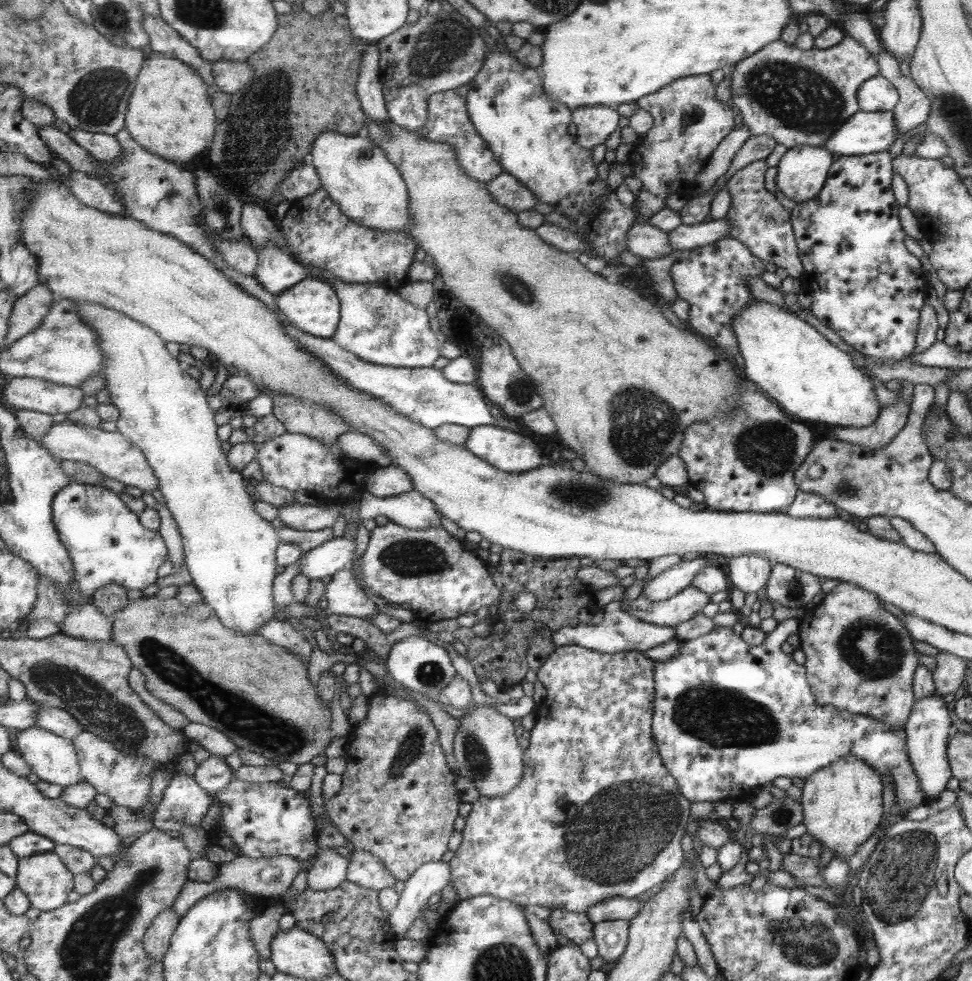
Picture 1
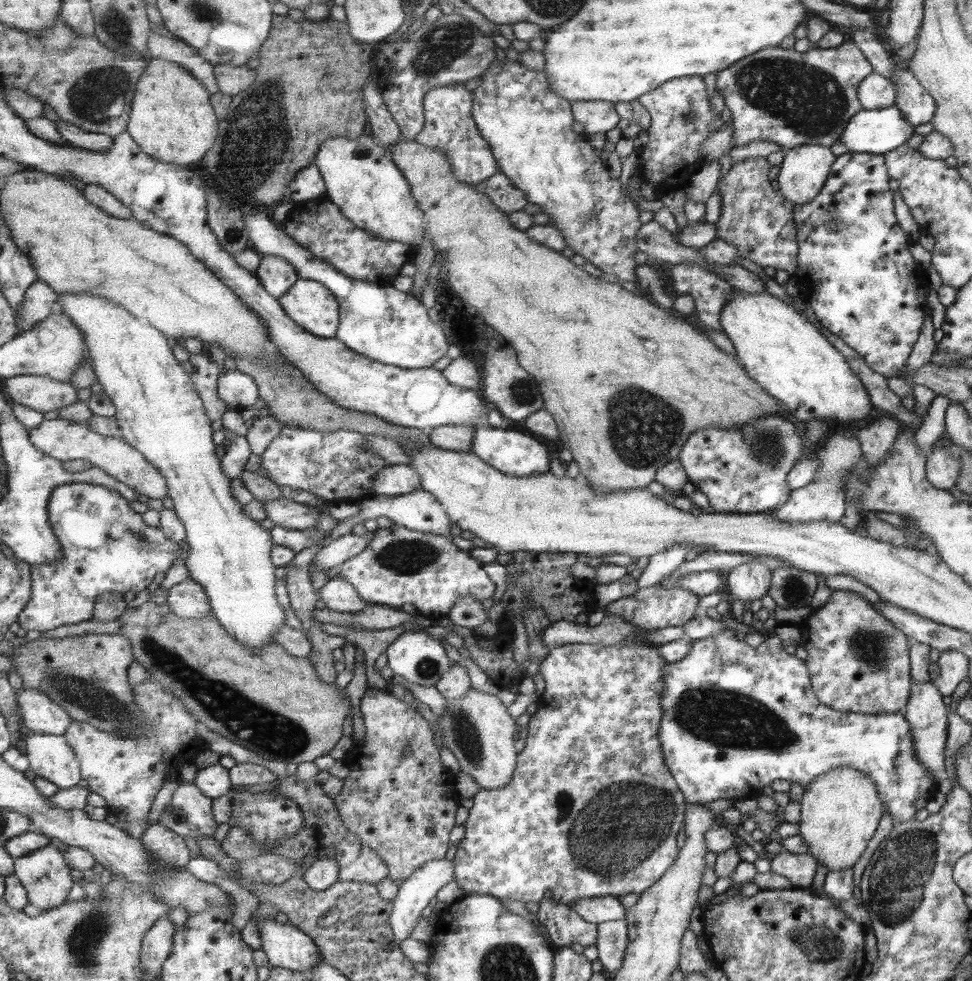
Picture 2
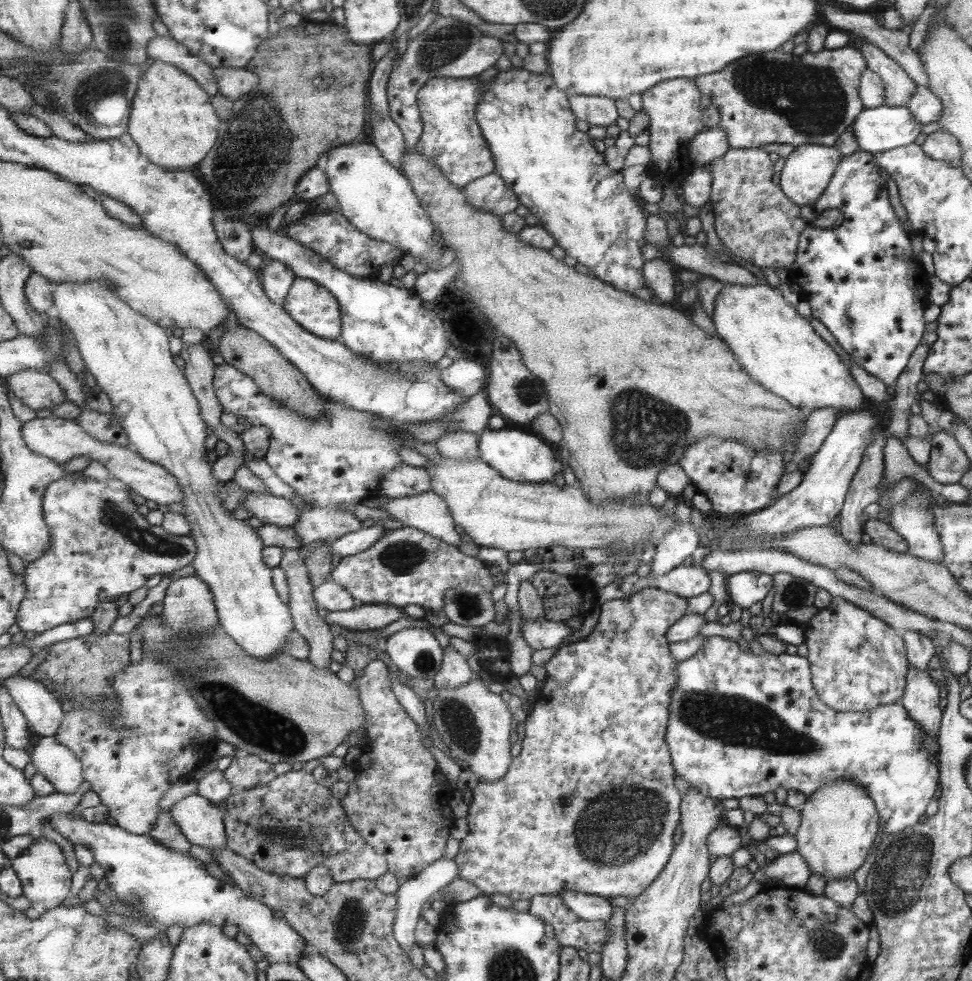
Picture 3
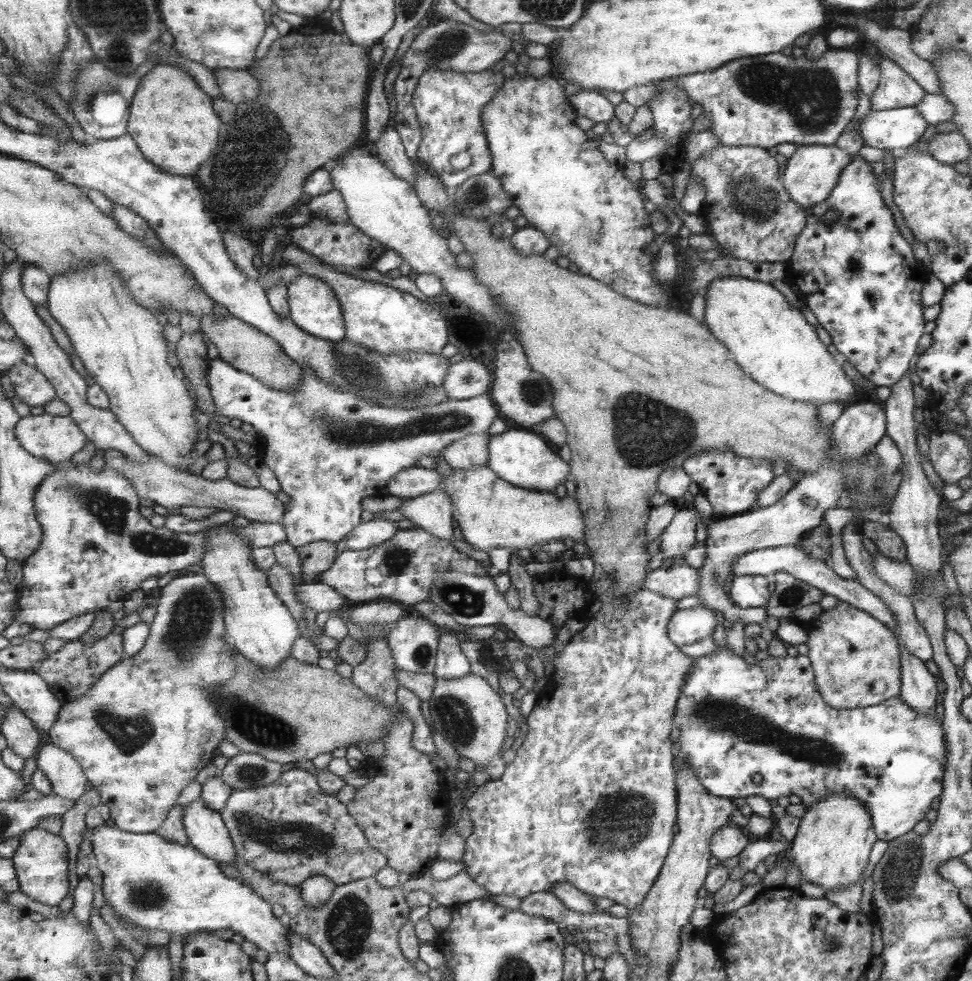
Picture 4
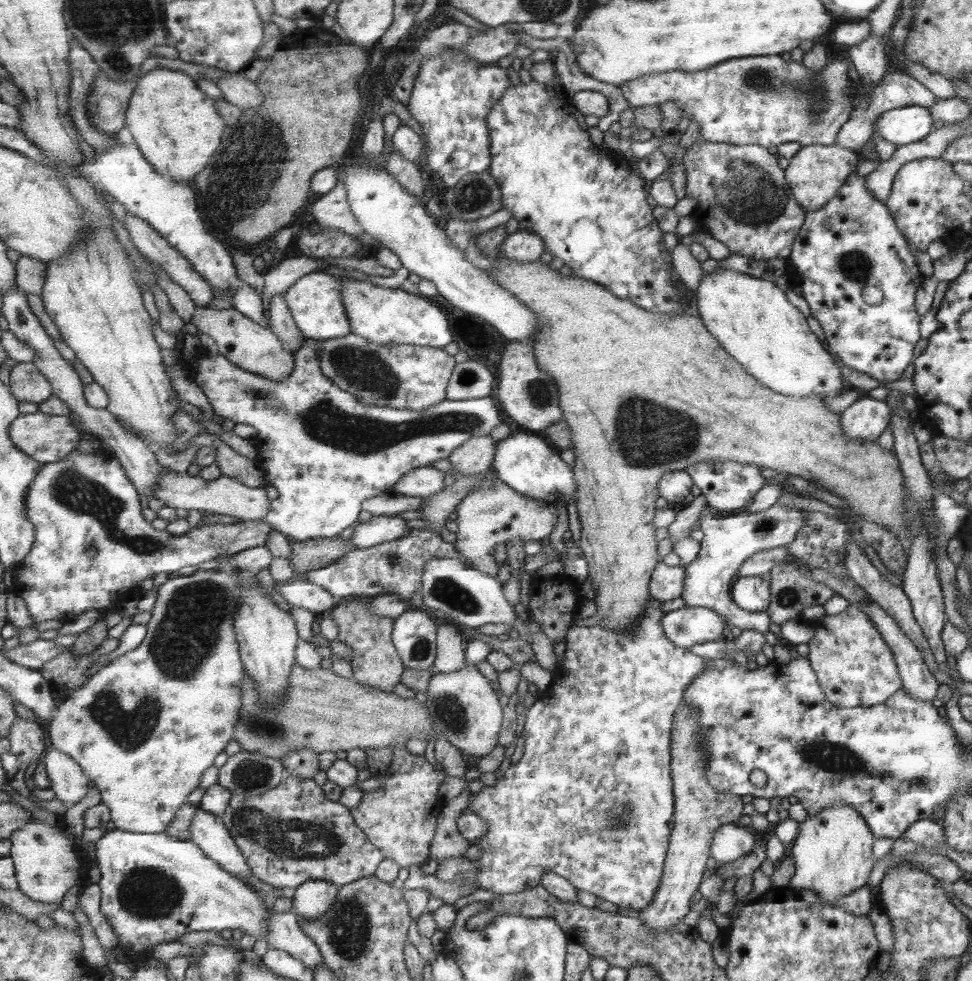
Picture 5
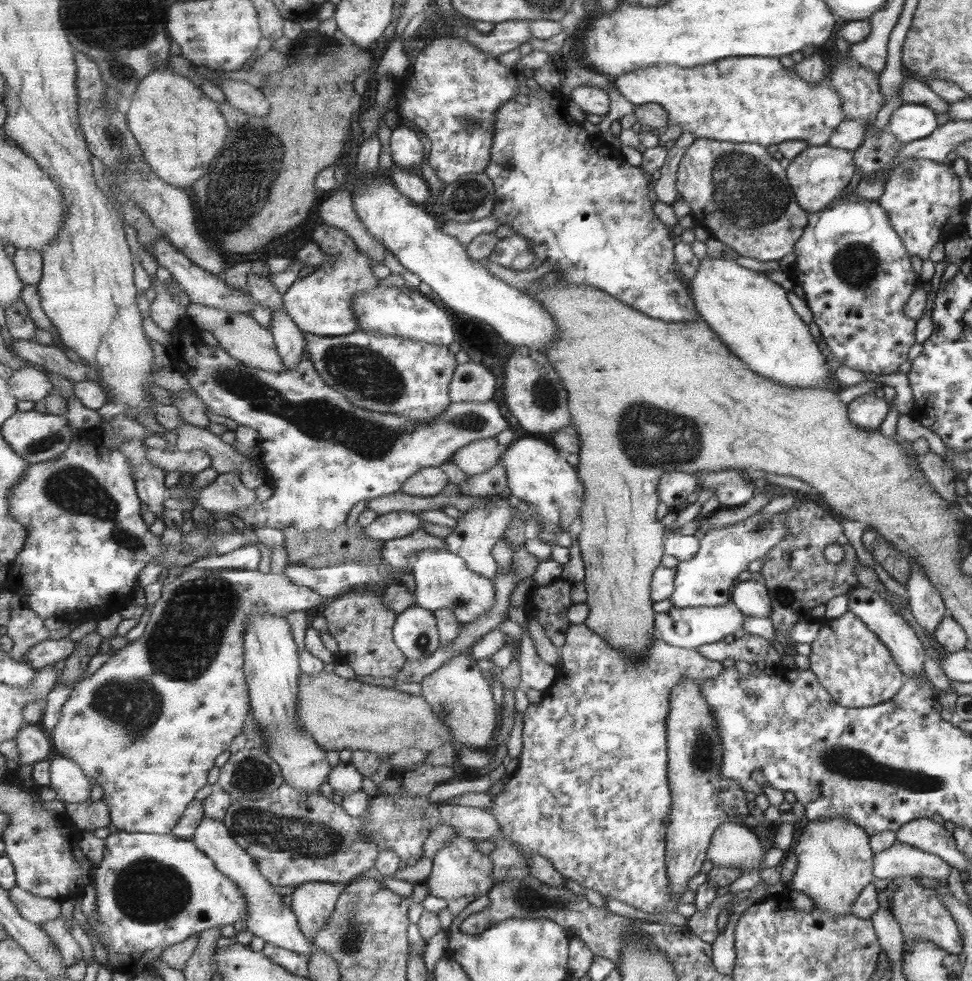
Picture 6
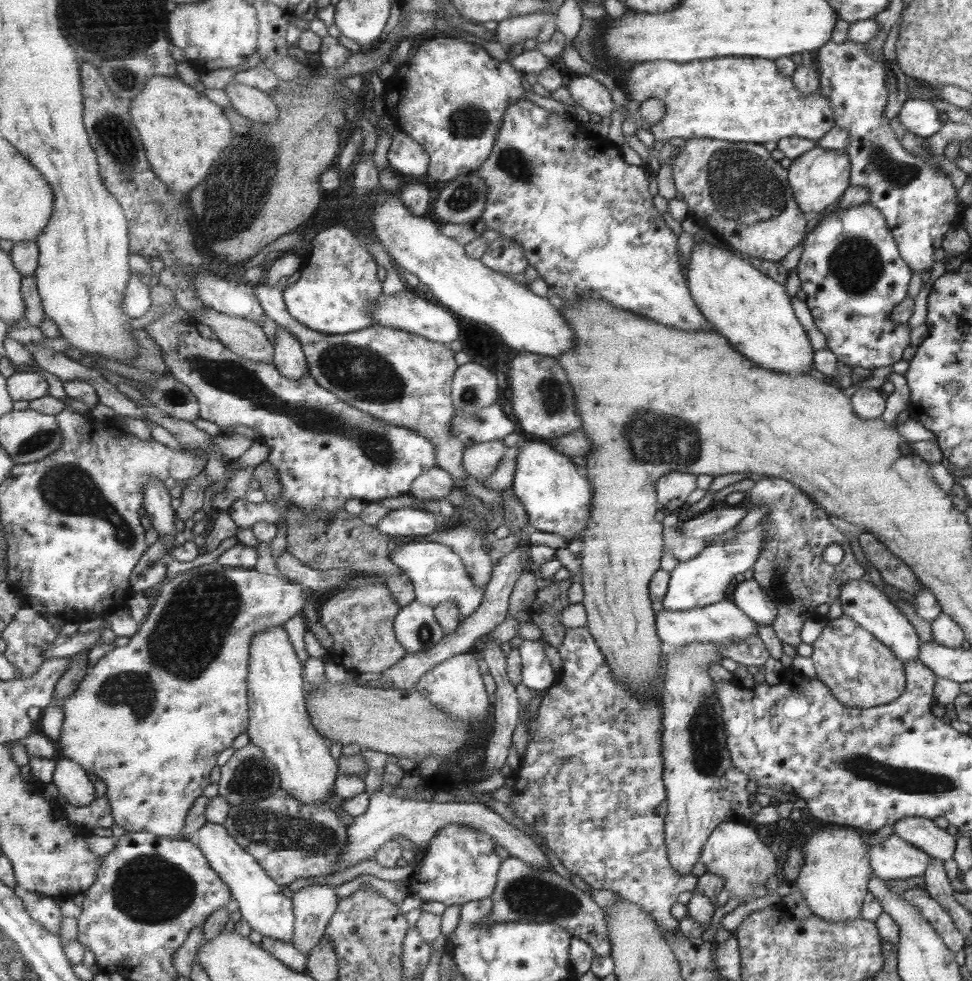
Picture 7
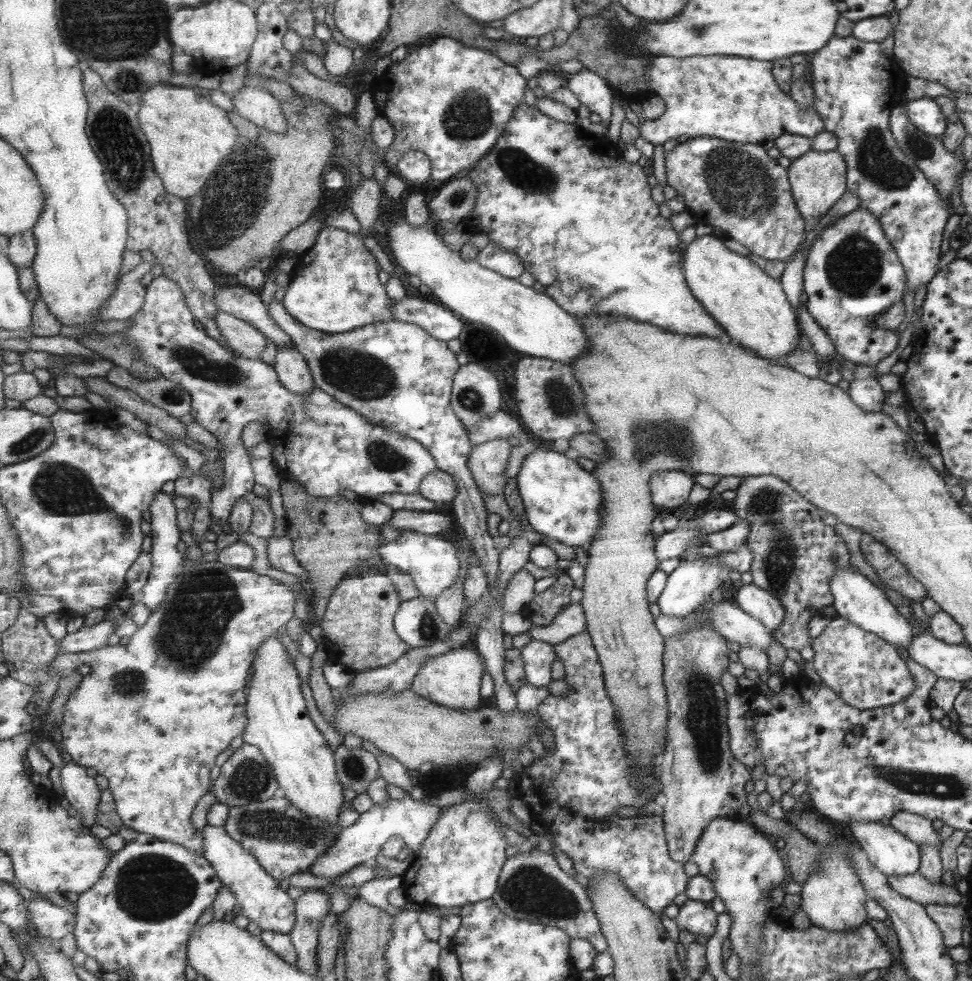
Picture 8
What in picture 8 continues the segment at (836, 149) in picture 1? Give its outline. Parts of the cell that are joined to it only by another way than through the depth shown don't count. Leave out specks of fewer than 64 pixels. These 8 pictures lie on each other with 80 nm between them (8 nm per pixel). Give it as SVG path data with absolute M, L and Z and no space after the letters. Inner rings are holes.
M921 97L904 101L906 115L915 126L925 134L942 138L948 120L941 114L941 109L934 99Z

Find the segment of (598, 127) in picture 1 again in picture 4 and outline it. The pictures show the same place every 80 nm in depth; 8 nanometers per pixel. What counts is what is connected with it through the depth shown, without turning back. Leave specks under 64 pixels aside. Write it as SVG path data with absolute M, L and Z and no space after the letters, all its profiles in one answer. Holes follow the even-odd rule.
M583 89L569 95L569 102L577 114L589 118L594 123L608 122L613 118L613 105L595 90Z

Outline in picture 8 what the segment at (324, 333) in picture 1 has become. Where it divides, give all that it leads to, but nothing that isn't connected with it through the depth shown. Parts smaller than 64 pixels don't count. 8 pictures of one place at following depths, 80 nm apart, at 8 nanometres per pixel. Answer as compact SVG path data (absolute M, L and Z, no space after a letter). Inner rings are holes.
M335 227L324 228L315 246L300 255L283 305L305 326L329 334L351 333L394 318L389 310L391 298L377 278L377 258L367 248L365 238Z

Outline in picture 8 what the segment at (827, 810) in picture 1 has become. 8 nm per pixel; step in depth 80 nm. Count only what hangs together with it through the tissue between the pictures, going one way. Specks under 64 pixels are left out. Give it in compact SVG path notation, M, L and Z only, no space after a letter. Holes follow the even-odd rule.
M842 835L842 840L832 846L819 846L822 852L820 862L816 868L812 868L807 880L801 884L802 891L799 895L801 913L809 919L809 923L829 932L851 932L868 920L865 910L868 894L860 878L857 878L852 862L846 858L848 854L842 848L845 841L849 839Z

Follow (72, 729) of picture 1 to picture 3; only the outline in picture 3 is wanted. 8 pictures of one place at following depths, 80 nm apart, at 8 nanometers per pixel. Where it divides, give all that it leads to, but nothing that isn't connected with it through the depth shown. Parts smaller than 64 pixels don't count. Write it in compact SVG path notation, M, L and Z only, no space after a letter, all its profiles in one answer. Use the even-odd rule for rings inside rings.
M25 676L7 678L3 684L25 714L31 730L37 736L55 737L59 733L66 713L63 712L61 702L53 696L50 688L41 684L39 680Z

